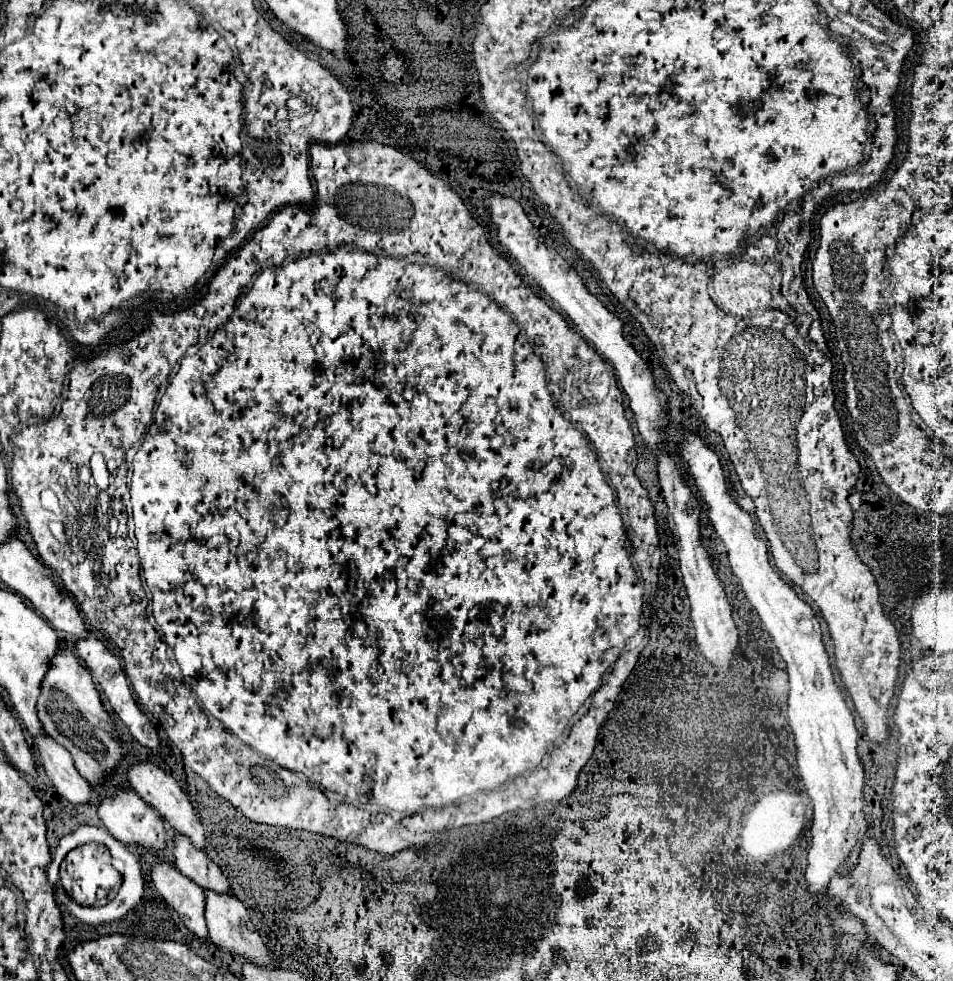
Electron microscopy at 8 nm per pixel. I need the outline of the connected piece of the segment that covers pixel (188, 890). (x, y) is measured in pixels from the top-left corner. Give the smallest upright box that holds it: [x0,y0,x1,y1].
[150,857,208,939]

